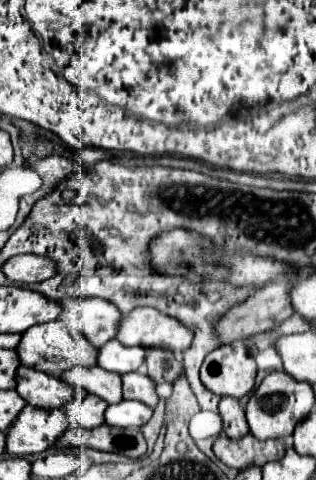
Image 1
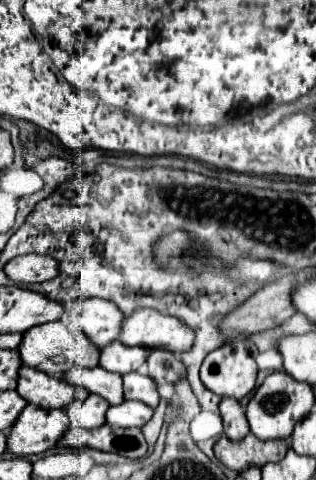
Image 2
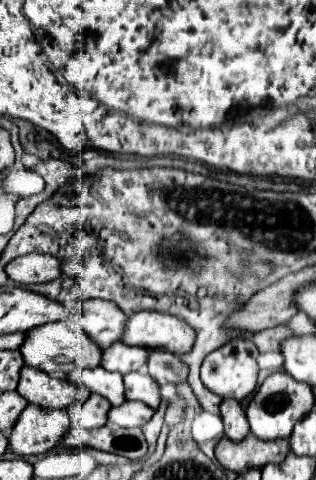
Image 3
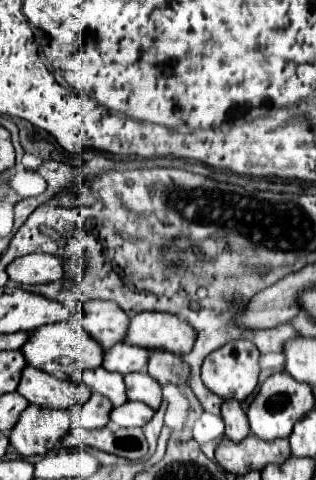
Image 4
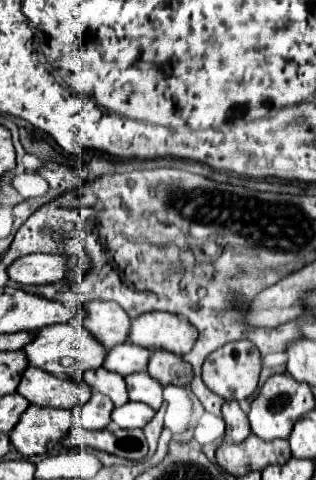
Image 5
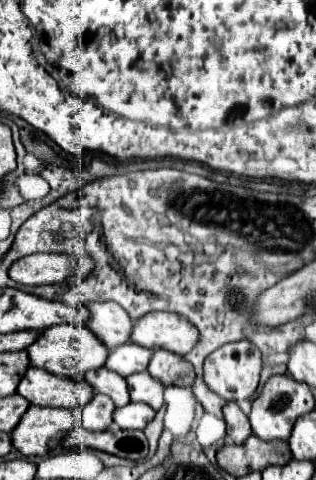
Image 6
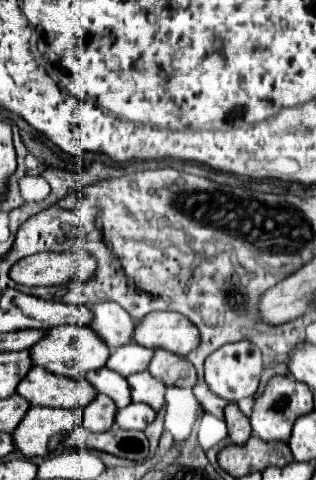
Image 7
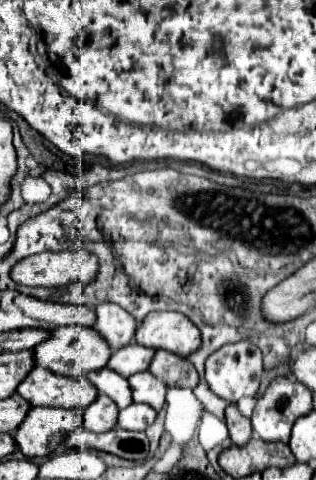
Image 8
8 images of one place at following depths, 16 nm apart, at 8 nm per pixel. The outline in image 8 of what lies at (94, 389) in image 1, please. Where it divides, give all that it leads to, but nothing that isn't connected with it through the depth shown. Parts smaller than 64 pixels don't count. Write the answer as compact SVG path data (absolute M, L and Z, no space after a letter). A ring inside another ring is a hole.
M102 368L102 370L90 372L88 380L98 388L100 394L110 396L118 404L118 408L126 408L128 404L132 404L132 390L128 380L116 374L114 370Z

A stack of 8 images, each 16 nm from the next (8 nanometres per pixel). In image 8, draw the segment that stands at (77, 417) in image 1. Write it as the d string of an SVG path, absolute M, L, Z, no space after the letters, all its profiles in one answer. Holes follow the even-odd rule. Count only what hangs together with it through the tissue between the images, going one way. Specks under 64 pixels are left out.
M104 394L98 396L98 400L94 404L90 404L84 410L84 428L92 430L92 432L108 432L116 426L116 412L118 406L112 404L112 400Z

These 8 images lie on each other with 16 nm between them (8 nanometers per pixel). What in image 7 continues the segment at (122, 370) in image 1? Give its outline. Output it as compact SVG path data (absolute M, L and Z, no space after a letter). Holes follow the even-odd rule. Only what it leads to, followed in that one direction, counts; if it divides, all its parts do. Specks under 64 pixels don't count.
M132 342L132 344L120 346L120 348L116 348L116 350L112 352L110 358L108 358L106 368L114 370L114 372L118 372L120 376L126 378L126 376L130 376L130 374L144 372L144 370L148 368L152 356L154 356L154 350L144 348L144 346L136 344L136 342Z

